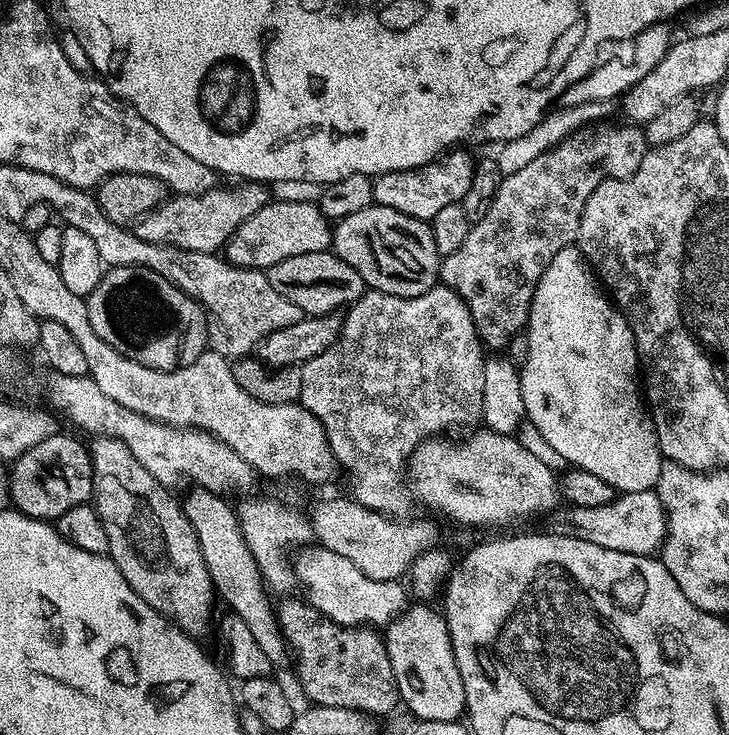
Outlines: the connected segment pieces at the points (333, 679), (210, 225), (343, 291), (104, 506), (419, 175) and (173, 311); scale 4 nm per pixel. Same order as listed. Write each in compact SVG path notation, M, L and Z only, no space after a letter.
M284 598L279 601L276 608L276 623L280 626L280 632L284 636L284 642L288 645L291 655L296 655L296 676L300 679L300 688L309 696L309 701L312 704L321 704L322 706L346 706L347 708L353 708L359 712L369 712L371 716L377 718L383 718L387 712L392 712L397 707L401 707L402 701L400 698L400 691L398 690L398 682L394 678L394 666L390 666L390 654L386 650L384 645L383 635L377 629L371 626L365 626L362 628L347 628L341 624L334 623L330 618L326 618L314 607L313 604L309 604L307 599L300 598L300 600L288 600L292 598Z
M259 180L236 182L233 185L233 188L217 186L197 196L173 195L154 211L135 221L136 236L146 242L173 244L182 250L219 253L234 230L246 222L250 214L258 214L258 210L262 210L270 199L269 185Z
M331 250L294 254L294 258L286 258L267 269L266 275L270 286L274 286L282 298L294 302L294 306L298 306L305 317L339 313L345 306L351 306L366 290L358 270L346 266L346 262L342 262L342 258L338 258Z
M100 435L91 442L93 444L90 444L92 456L90 503L95 508L98 518L102 518L102 526L106 526L107 555L111 556L118 570L122 570L122 578L126 578L126 582L140 595L142 602L158 610L189 636L200 638L208 628L214 589L210 570L206 570L198 538L184 516L181 501L179 499L176 501L168 493L171 491L165 485L158 483L154 474L150 474L150 470L146 470L146 466L142 466L142 462L138 462L138 458L134 458L134 454L130 454L130 450L126 450L126 446L118 442L118 438Z
M449 150L429 164L410 170L384 172L372 182L372 198L375 203L390 206L390 210L402 210L419 220L432 221L442 206L459 204L470 189L477 161L468 150Z
M134 266L109 267L86 299L94 334L98 334L102 342L114 346L118 354L142 366L150 366L155 372L172 372L176 368L190 366L190 362L208 348L208 315L200 307L200 301L195 296L186 295L168 277L154 270Z

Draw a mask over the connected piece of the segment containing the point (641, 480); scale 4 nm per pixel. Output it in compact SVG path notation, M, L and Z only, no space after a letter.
M579 247L558 250L538 278L527 336L524 365L518 368L527 423L538 426L538 434L565 462L598 474L617 493L655 489L662 457L642 399L636 339L620 309L602 291Z

